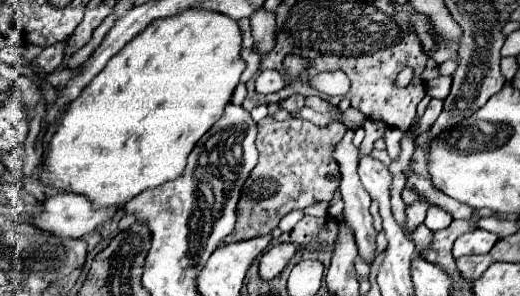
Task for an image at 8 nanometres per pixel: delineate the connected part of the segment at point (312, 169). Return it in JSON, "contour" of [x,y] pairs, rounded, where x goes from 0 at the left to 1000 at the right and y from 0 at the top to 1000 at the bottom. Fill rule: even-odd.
{"contour":[[[510,395],[494,416],[494,436],[490,490],[498,510],[498,551],[463,639],[452,774],[421,828],[513,794],[560,706],[587,706],[590,693],[617,679],[633,686],[652,632],[652,564],[637,530],[637,497],[656,470],[656,436],[667,436],[660,416],[606,429],[583,402],[560,395],[552,409],[529,409]]]}

